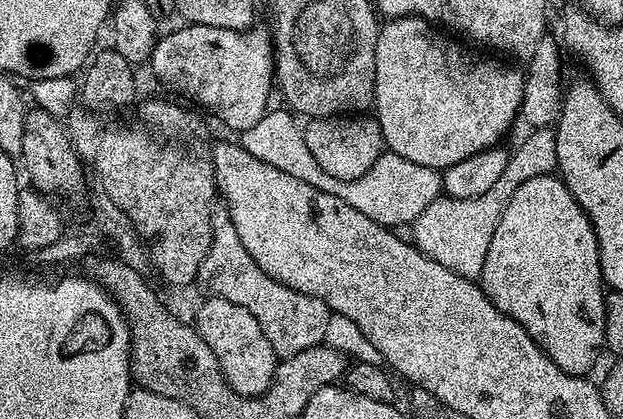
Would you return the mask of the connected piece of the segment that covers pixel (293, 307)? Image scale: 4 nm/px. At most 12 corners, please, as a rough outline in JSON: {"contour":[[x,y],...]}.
{"contour":[[230,227],[199,268],[280,358],[323,344],[331,310],[274,281]]}

